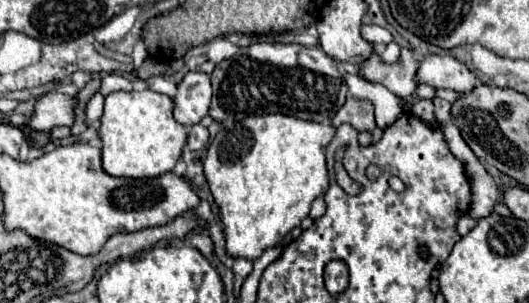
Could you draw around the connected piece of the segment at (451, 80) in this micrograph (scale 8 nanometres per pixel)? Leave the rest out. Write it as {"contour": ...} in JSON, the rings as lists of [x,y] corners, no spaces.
{"contour":[[[432,55],[422,61],[416,73],[416,81],[428,83],[436,89],[444,87],[458,93],[470,93],[476,87],[478,77],[472,69],[468,69],[466,63],[452,55]]]}

